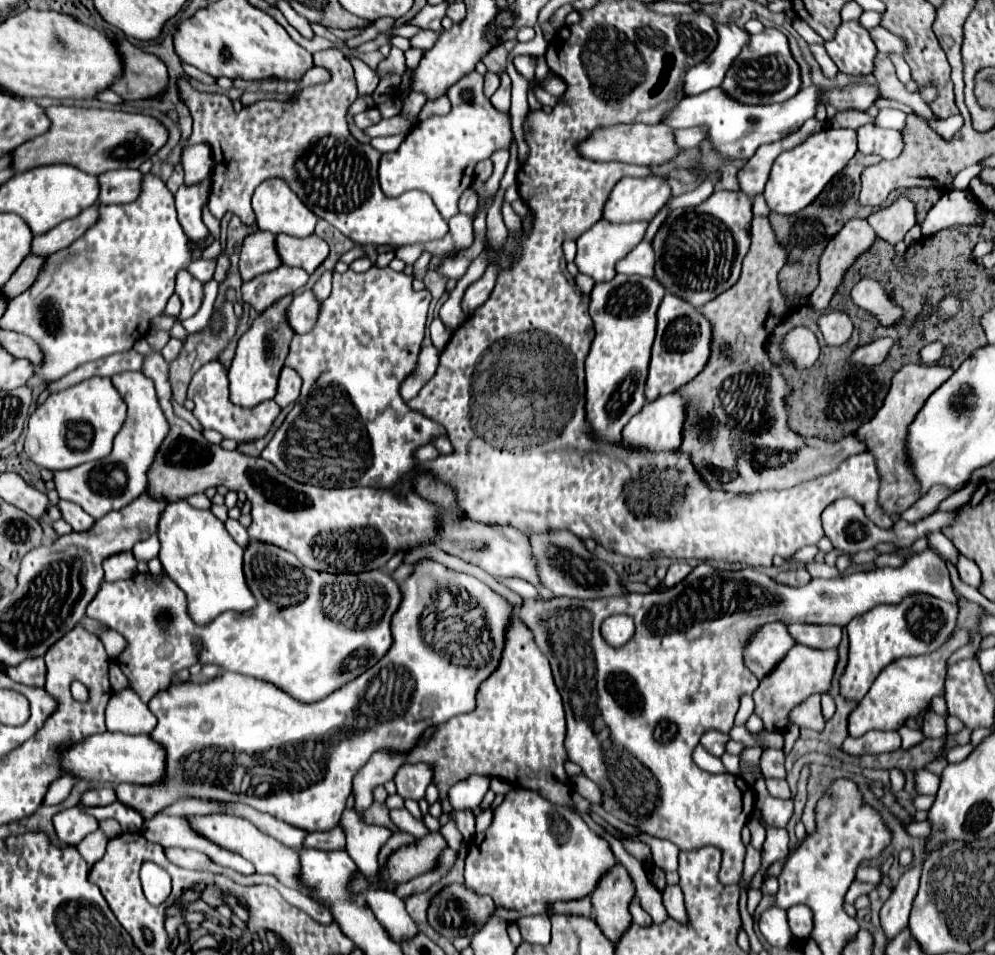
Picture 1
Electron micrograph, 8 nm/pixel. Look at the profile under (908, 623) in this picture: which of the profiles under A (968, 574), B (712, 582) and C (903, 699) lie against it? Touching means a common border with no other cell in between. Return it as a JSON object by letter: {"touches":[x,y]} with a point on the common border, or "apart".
{"A":"apart","B":{"touches":[901,601]},"C":{"touches":[904,657]}}

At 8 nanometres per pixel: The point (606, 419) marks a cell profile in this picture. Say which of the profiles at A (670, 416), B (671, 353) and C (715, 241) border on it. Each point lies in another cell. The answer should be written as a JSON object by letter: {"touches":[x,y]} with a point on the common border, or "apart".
{"A":{"touches":[630,419]},"B":{"touches":[651,348]},"C":{"touches":[660,283]}}

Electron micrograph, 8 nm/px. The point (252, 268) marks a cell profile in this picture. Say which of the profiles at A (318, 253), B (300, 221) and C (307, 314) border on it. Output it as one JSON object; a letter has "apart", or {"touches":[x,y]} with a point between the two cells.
{"A":{"touches":[278,250]},"B":{"touches":[266,231]},"C":"apart"}

